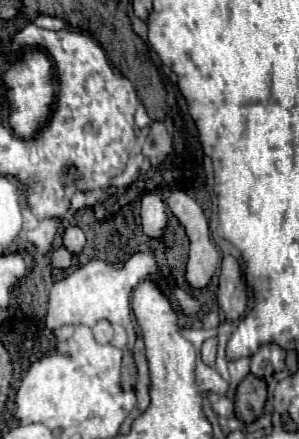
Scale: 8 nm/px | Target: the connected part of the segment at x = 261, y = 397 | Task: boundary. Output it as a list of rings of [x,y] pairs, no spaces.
[[[249,373],[237,387],[235,395],[235,417],[243,423],[253,423],[265,407],[267,385],[263,379]]]

